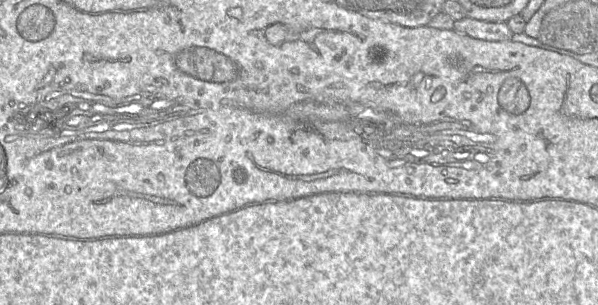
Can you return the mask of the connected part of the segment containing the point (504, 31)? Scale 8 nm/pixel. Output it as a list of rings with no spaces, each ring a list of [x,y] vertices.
[[[465,17],[455,21],[456,32],[484,41],[509,41],[513,32],[507,22],[488,22]]]

